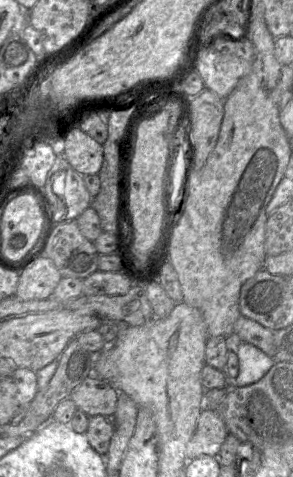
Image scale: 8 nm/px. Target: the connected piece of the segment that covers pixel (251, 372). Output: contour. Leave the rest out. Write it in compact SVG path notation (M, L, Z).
M241 342L236 352L239 359L239 374L229 381L229 386L244 387L258 382L276 363L252 344Z

